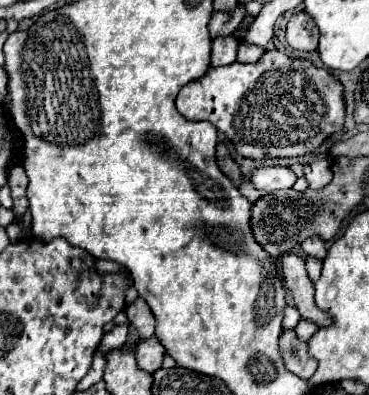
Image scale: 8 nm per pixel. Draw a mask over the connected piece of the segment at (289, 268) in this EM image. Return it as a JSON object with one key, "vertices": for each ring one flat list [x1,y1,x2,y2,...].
{"vertices":[[283,253,281,261,283,261,285,287,291,291,295,307,299,309,301,317,315,323,317,327,331,327,333,323,331,315,315,305,315,287,307,277,305,259,297,253]]}

